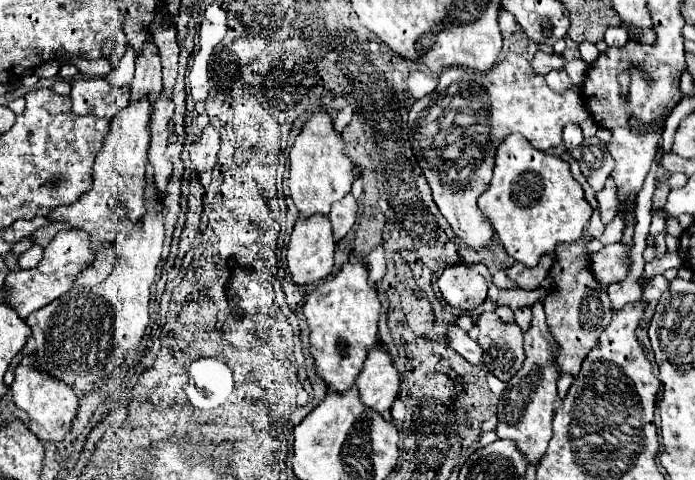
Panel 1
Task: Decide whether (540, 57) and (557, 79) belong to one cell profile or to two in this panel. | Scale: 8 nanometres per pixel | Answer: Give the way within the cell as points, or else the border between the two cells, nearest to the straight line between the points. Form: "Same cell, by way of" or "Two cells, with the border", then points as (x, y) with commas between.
Two cells, with the border (545, 76), (546, 73), (549, 73), (550, 71), (552, 71), (552, 69), (564, 68)

